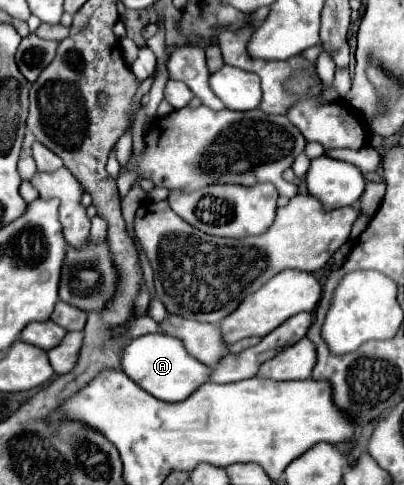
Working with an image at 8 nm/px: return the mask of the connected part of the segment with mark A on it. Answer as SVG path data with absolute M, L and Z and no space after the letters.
M159 331L131 339L121 351L121 369L141 389L145 389L153 397L169 401L169 403L187 399L199 385L207 383L207 377L211 373L211 369L207 365L199 363L183 349L183 343L179 339L163 335Z

